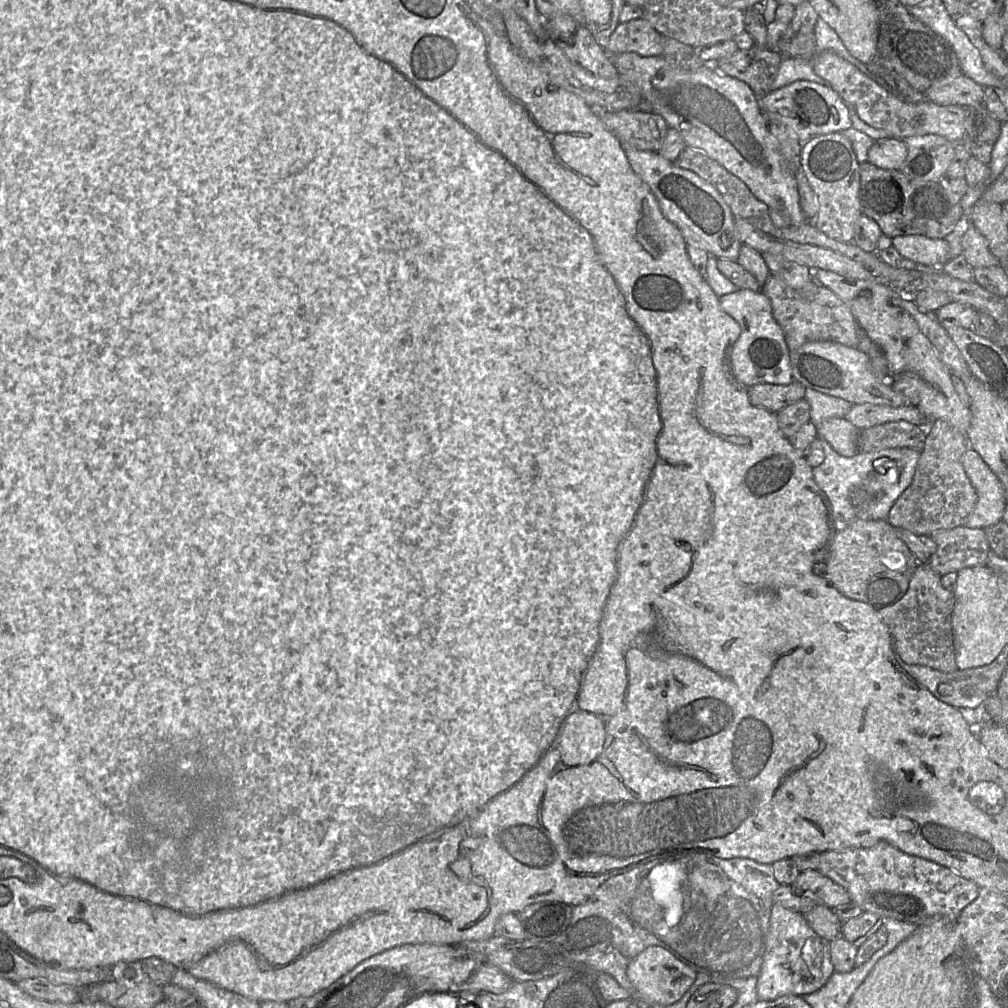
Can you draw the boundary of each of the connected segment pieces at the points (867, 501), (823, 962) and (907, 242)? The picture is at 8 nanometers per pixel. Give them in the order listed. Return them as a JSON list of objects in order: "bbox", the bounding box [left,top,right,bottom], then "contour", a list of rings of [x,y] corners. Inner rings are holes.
[{"bbox":[813,439,921,532],"contour":[[[824,439],[820,441],[825,459],[813,468],[813,476],[831,506],[835,532],[844,530],[856,520],[887,519],[897,499],[911,485],[921,451],[892,448],[858,452],[852,457],[845,457],[838,454]]]},{"bbox":[757,903,834,1001],"contour":[[[773,903],[765,939],[765,953],[757,976],[758,1000],[770,1001],[783,995],[804,996],[820,989],[834,972],[829,941],[817,935],[804,915]]]},{"bbox":[892,235,950,267],"contour":[[[923,235],[898,236],[892,246],[905,258],[918,264],[942,267],[950,260],[949,244],[945,239],[932,239]]]}]

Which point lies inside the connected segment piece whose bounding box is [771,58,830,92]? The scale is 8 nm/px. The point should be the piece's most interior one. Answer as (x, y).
(790, 70)

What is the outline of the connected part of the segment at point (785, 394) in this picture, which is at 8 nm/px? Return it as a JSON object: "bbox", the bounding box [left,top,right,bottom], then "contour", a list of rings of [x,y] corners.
{"bbox":[748,381,805,414],"contour":[[[796,381],[788,385],[757,384],[748,388],[750,403],[774,414],[805,396],[805,387]]]}

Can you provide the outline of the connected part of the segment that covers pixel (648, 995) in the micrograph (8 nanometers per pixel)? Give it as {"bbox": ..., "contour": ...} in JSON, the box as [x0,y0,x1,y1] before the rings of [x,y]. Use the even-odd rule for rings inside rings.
{"bbox":[627,946,696,1005],"contour":[[[649,946],[633,958],[627,967],[627,976],[639,999],[649,1005],[671,1005],[679,1000],[695,981],[696,972],[678,960],[668,950]]]}

